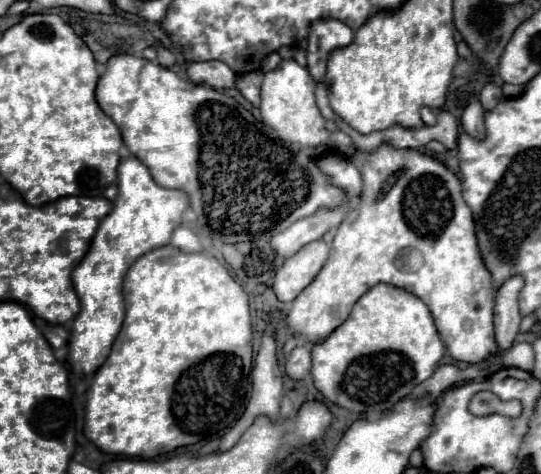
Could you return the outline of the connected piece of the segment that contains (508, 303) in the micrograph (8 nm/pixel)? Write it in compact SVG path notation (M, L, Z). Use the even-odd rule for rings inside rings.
M520 275L508 277L496 293L496 307L494 307L494 333L498 347L504 351L514 343L514 337L520 329L520 311L518 311L518 295L524 287L524 279Z

